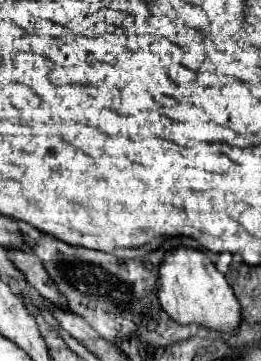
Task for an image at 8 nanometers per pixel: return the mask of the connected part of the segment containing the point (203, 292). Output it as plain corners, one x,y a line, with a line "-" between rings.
178,246
164,252
164,260
158,264
158,300
166,314
180,324
202,324
220,332
234,332
240,324
240,304
226,282
226,276
218,272
214,262
204,250

